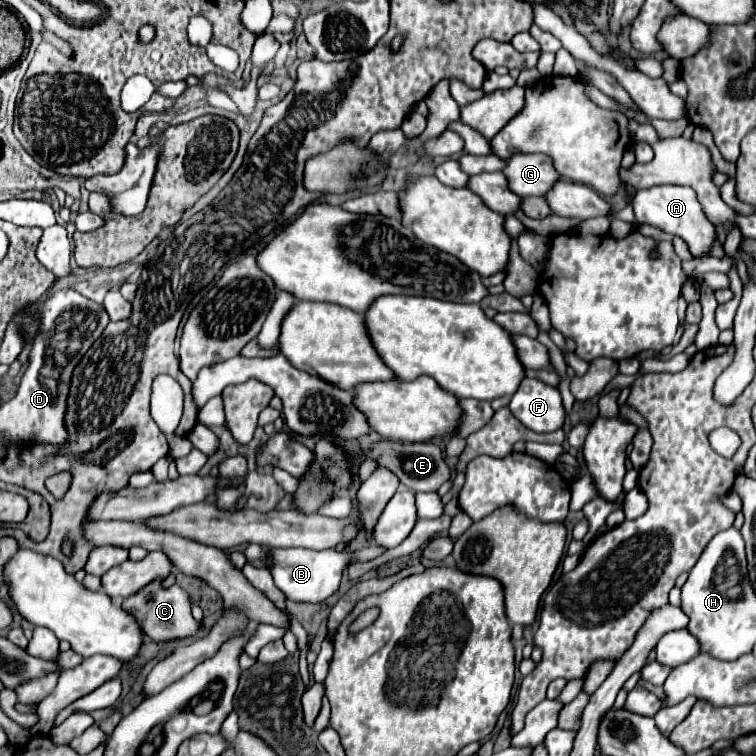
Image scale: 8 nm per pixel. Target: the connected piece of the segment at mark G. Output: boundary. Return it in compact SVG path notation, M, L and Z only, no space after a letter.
M515 153L513 157L505 159L503 175L507 177L507 187L519 197L543 197L559 179L551 159L543 157L541 153Z

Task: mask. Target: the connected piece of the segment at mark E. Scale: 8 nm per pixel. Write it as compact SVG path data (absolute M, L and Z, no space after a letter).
M381 441L381 443L375 443L373 445L373 451L365 455L367 457L375 457L379 461L381 467L387 467L391 469L403 485L407 485L411 491L415 493L427 493L427 491L437 491L445 481L451 479L451 469L449 465L443 461L443 453L441 453L441 447L431 443L431 441L425 441L425 443L389 443L389 441Z

